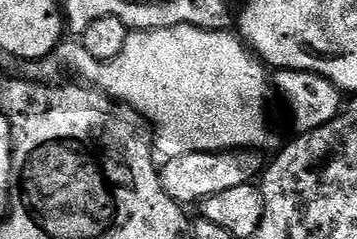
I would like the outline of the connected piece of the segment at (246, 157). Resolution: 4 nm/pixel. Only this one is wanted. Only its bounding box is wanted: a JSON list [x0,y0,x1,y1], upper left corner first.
[160,151,262,205]

